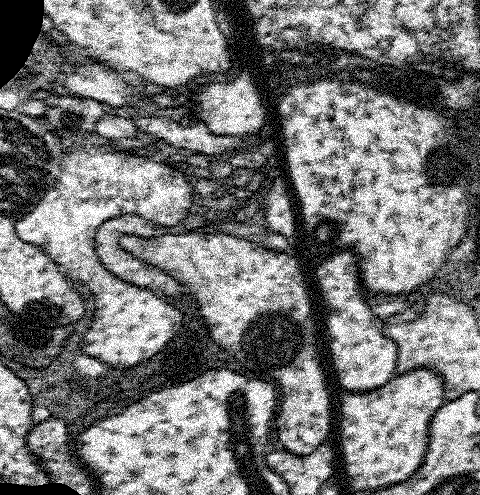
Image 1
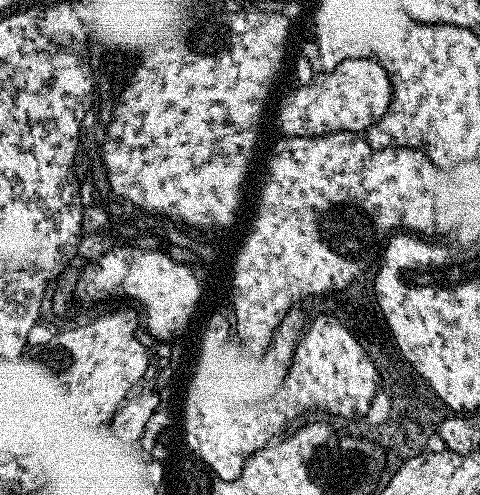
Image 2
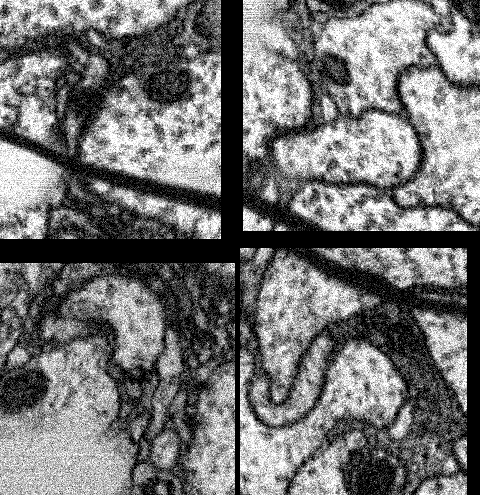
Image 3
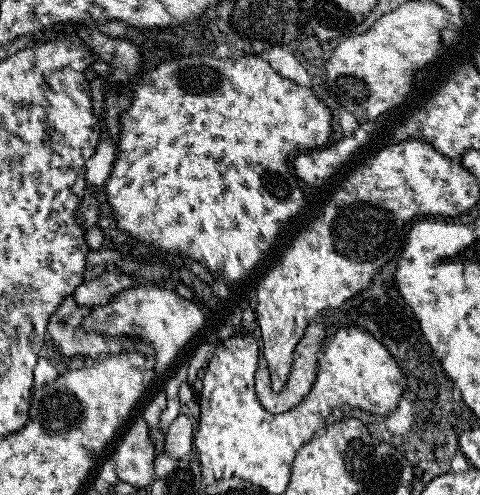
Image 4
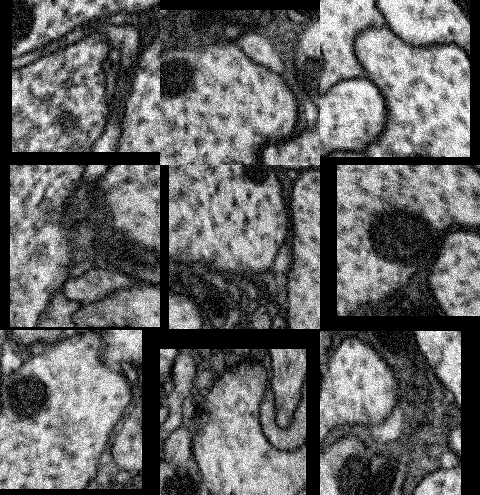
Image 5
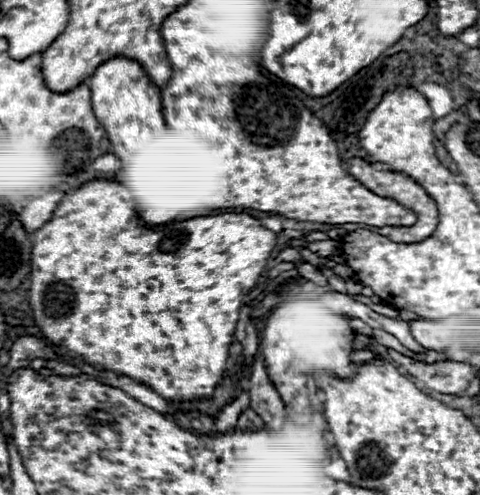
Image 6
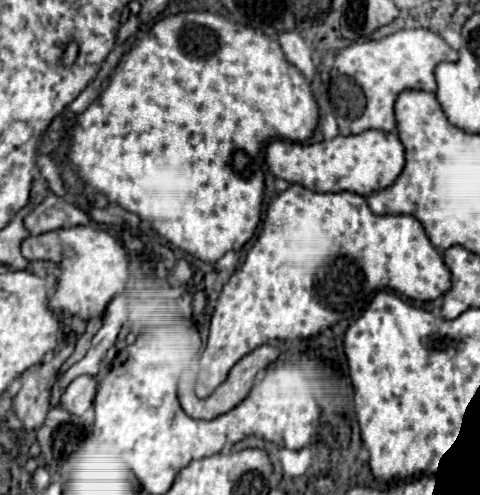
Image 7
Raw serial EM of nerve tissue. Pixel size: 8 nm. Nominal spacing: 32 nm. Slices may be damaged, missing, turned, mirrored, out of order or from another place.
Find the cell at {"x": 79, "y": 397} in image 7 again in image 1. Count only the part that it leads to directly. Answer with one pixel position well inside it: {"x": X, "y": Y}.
{"x": 117, "y": 128}

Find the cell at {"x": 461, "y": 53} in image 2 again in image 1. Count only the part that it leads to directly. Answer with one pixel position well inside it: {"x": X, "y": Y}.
{"x": 350, "y": 443}

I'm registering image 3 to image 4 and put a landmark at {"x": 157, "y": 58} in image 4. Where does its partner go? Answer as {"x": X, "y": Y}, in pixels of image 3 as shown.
{"x": 122, "y": 68}

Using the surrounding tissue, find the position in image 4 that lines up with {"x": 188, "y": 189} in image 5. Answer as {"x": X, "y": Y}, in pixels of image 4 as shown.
{"x": 187, "y": 187}

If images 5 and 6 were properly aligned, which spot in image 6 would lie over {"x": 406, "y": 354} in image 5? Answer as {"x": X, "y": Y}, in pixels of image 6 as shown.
{"x": 373, "y": 77}

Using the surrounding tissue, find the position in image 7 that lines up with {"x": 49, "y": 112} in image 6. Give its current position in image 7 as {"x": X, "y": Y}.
{"x": 383, "y": 88}

